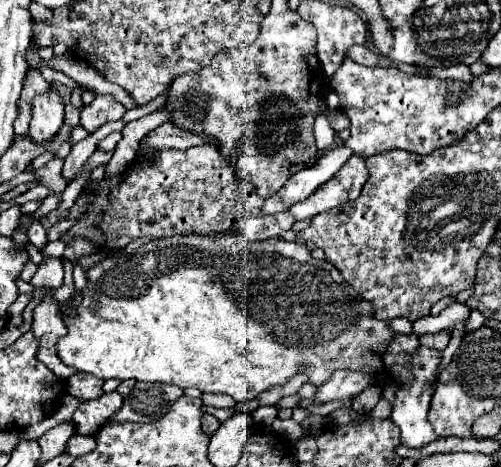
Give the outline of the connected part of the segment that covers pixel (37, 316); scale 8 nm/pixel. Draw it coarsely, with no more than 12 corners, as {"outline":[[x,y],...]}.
{"outline":[[50,287],[34,307],[32,333],[40,339],[38,359],[60,379],[76,369],[56,351],[68,333]]}

